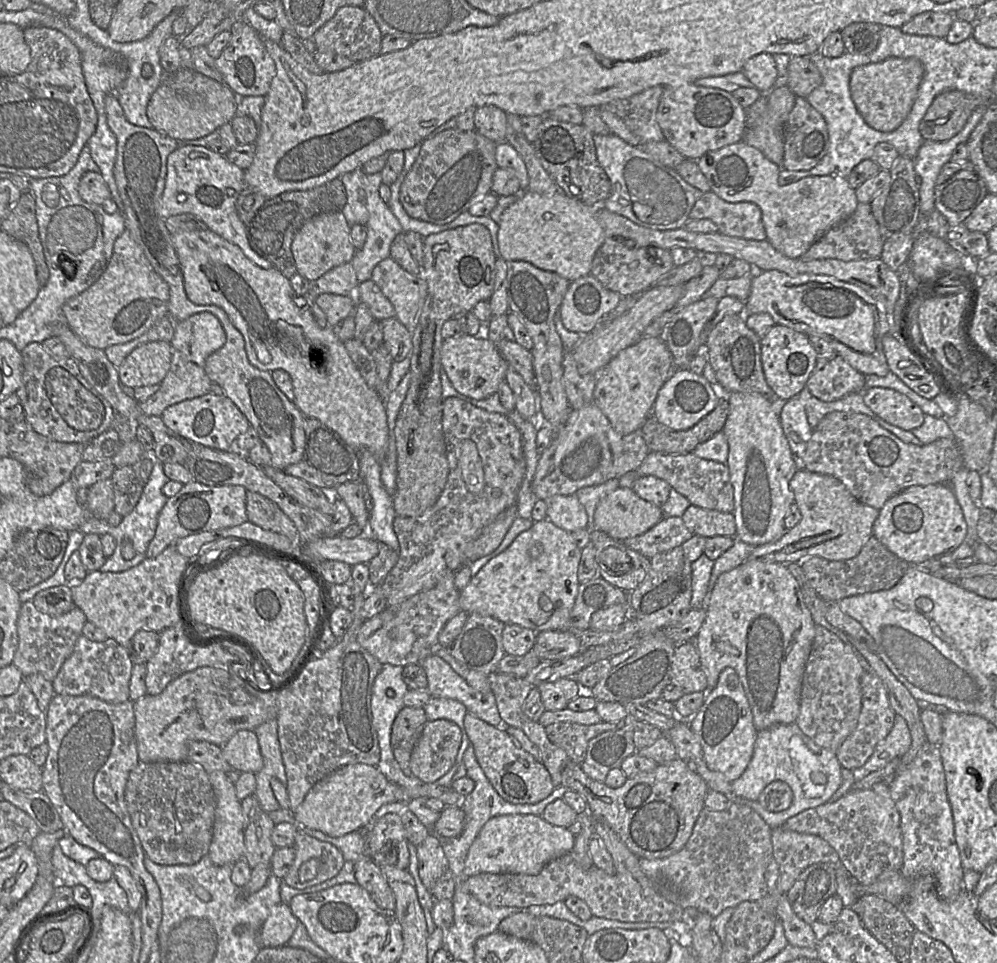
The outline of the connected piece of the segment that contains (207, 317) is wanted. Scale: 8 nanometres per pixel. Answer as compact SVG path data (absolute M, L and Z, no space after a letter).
M210 312L195 313L184 320L176 321L174 335L170 341L170 368L158 390L146 401L139 403L142 412L149 416L161 416L170 405L210 392L212 382L205 372L205 361L210 354L221 348L225 341L226 334L219 319Z

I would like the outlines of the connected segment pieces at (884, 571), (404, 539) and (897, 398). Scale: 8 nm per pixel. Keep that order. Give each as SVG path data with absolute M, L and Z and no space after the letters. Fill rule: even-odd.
M871 535L853 558L831 561L819 556L810 556L800 561L807 583L816 593L828 601L839 601L848 596L887 590L894 587L911 566L888 550Z
M447 397L442 401L441 424L450 469L447 481L436 503L423 514L416 517L397 515L394 519L393 529L399 542L399 559L381 583L388 606L400 604L421 591L433 588L447 572L456 572L466 565L465 551L469 543L504 510L517 504L518 491L526 471L526 462L521 433L507 416L486 411L456 397ZM466 439L475 443L483 466L484 488L478 493L472 493L467 488L458 462L459 447Z
M883 387L865 388L864 404L883 421L912 431L923 424L925 414L906 395Z

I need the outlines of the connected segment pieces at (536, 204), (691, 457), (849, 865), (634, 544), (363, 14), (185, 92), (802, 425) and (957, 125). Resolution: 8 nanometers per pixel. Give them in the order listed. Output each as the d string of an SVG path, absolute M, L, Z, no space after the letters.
M522 190L516 201L502 212L497 224L498 249L503 259L529 262L540 269L555 272L569 282L590 273L593 258L605 240L604 229L595 217L595 207L568 196L563 190L554 194Z
M650 451L638 468L619 477L621 487L630 487L639 477L653 475L666 481L674 490L688 499L691 505L720 512L734 511L734 490L730 481L729 469L726 464L697 457L694 453L668 454Z
M888 782L876 783L869 789L850 790L838 800L800 812L787 819L781 827L798 833L816 835L827 841L837 851L839 863L849 871L861 886L874 883L884 871L900 870L903 864L900 815L892 799Z
M663 516L653 527L641 535L620 539L627 547L651 559L658 553L681 546L693 534L681 517Z
M343 6L315 32L312 38L316 47L315 52L331 51L357 63L380 54L383 35L374 18L364 7Z
M195 72L193 89L174 90L165 83L152 94L147 117L153 129L175 140L193 140L207 136L235 117L238 96L225 84Z
M793 397L782 405L779 420L795 465L798 470L803 469L803 457L813 429L809 426L804 405L799 397Z
M956 89L945 90L935 97L925 116L920 122L919 131L925 141L945 141L958 134L973 111L980 106L981 97L959 91Z

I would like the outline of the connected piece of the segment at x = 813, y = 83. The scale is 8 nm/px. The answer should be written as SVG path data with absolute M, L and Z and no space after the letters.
M809 57L790 59L786 86L796 97L806 98L821 83L822 75Z

